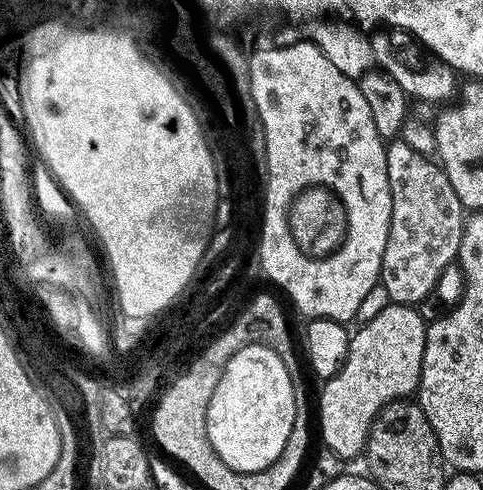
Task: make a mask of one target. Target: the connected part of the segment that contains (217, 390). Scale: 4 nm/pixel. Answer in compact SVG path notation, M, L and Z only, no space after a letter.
M250 344L241 349L223 367L223 372L211 388L211 401L207 407L207 437L213 450L229 466L238 472L265 470L285 450L289 434L295 425L295 385L291 372L279 352L269 350L263 344Z

